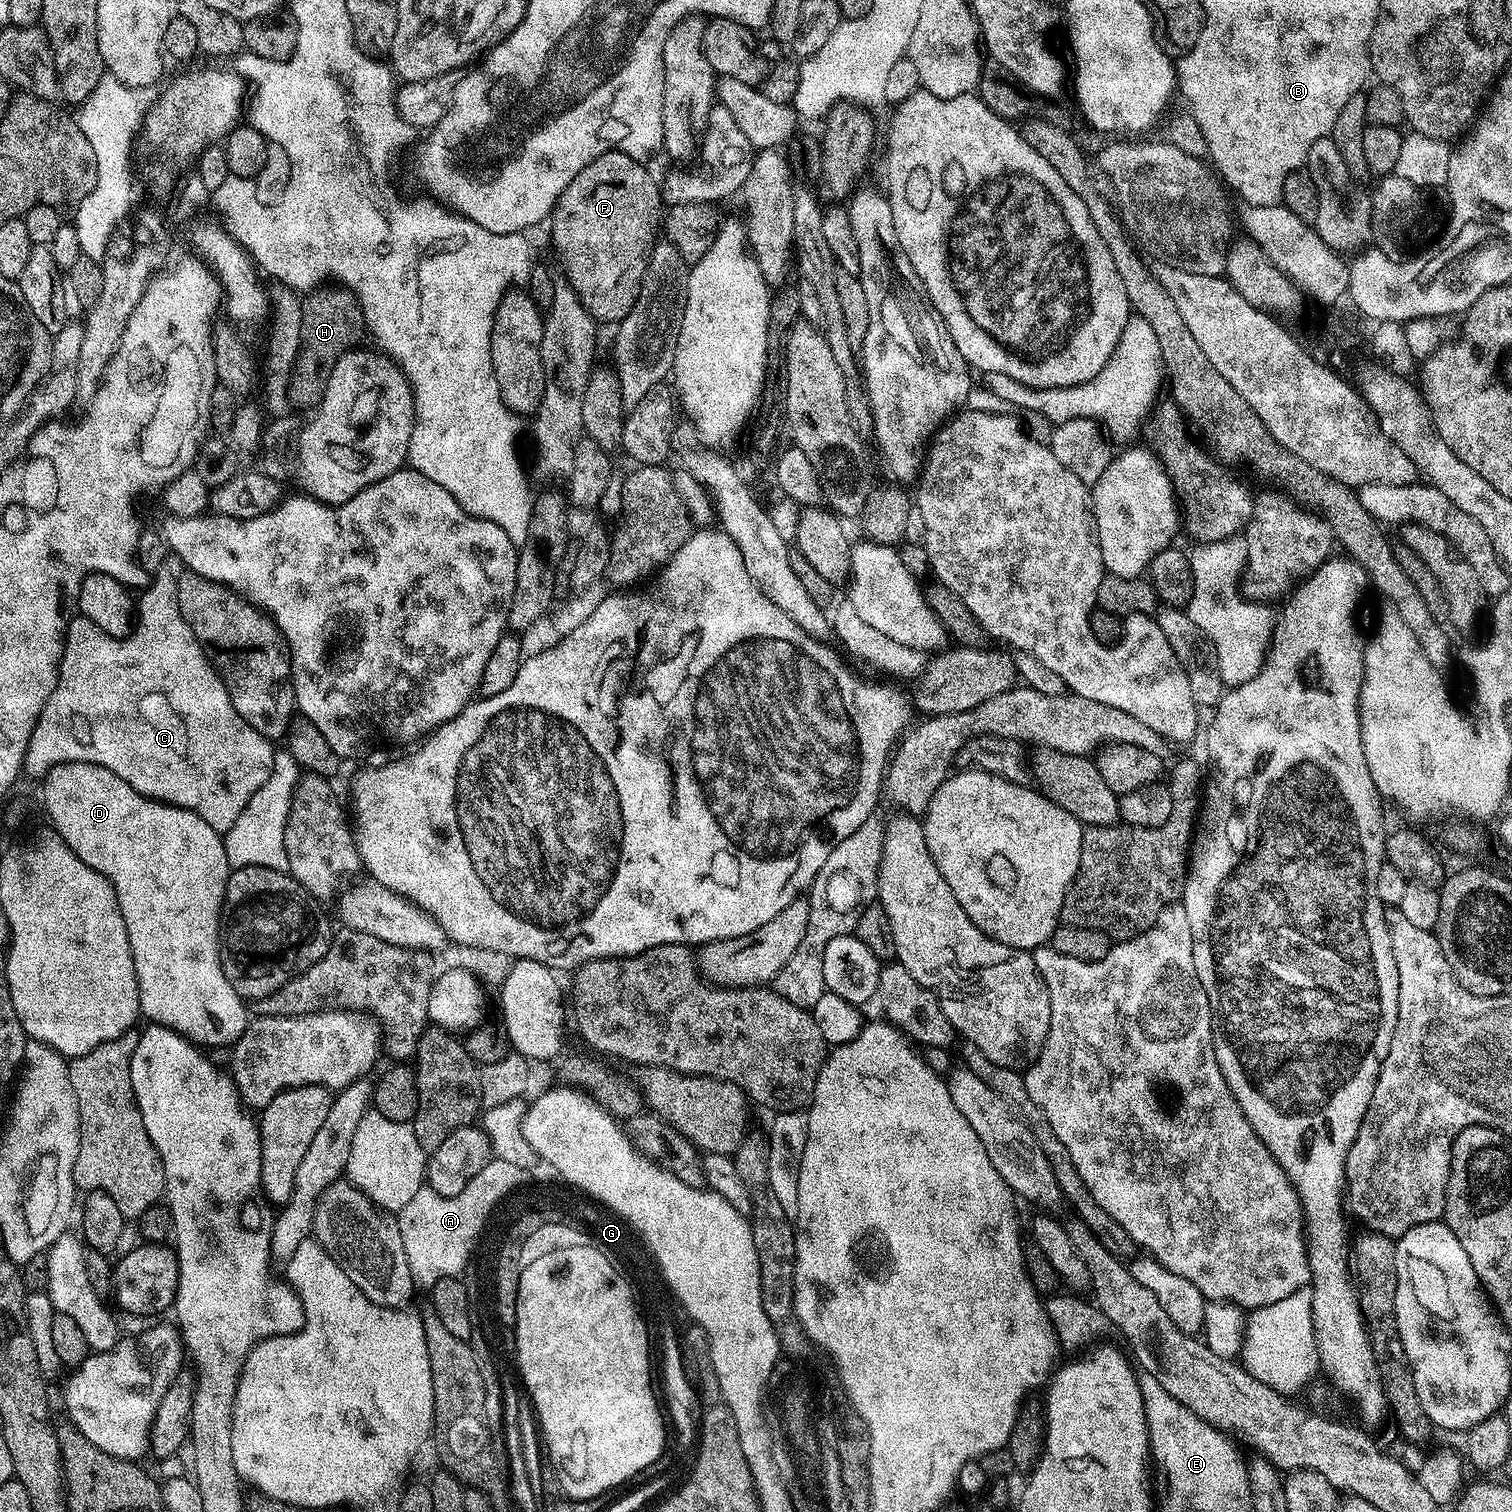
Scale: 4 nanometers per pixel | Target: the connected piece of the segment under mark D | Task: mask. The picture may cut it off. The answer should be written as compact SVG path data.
M90 762L55 764L42 778L42 784L44 784L44 808L48 811L53 826L56 827L53 828L55 835L61 836L66 842L66 846L70 846L70 850L74 850L74 854L78 854L78 858L82 858L82 862L86 862L86 866L98 870L98 874L105 876L114 886L114 894L118 898L118 906L122 910L122 922L126 922L130 950L134 954L134 970L138 978L141 1013L145 1017L149 1016L152 1019L149 1021L153 1025L172 1028L197 1046L207 1046L212 1049L220 1048L223 1044L225 1046L235 1044L237 1038L248 1029L248 1023L246 1015L244 1016L245 1001L237 997L234 986L230 986L220 965L220 911L224 905L226 882L230 871L221 833L215 832L209 824L202 822L202 818L198 814L185 808L179 808L177 804L164 804L160 800L150 800L138 790L134 790L134 786L122 782L122 778L118 778L118 774Z

